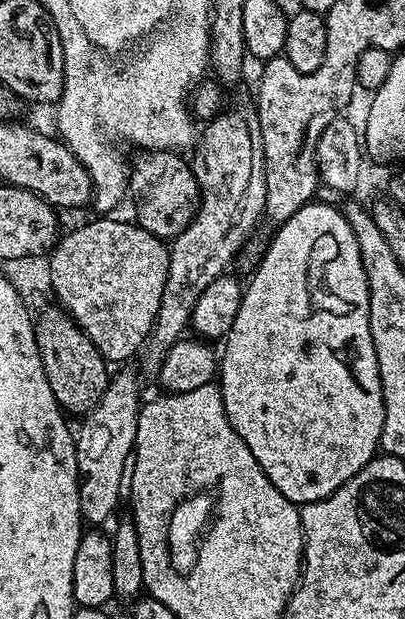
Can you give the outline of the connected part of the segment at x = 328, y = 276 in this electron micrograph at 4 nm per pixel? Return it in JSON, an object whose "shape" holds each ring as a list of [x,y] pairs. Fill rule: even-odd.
{"shape":[[[314,200],[307,203],[295,216],[291,216],[286,222],[276,227],[277,235],[269,242],[269,247],[264,247],[261,260],[257,263],[249,283],[244,283],[241,291],[241,303],[239,313],[235,315],[235,324],[231,324],[229,333],[223,339],[225,351],[219,354],[219,385],[221,399],[227,412],[227,420],[235,432],[251,448],[251,456],[259,460],[259,468],[291,500],[294,504],[318,502],[327,496],[331,496],[340,486],[343,486],[355,472],[372,460],[378,453],[381,445],[381,433],[383,432],[383,420],[385,419],[385,405],[383,404],[383,392],[381,391],[381,377],[379,376],[379,364],[375,356],[375,344],[371,340],[371,324],[369,323],[369,285],[367,284],[367,272],[363,268],[363,256],[359,252],[359,240],[355,240],[355,232],[351,224],[345,219],[344,209],[332,206],[329,202]]]}

